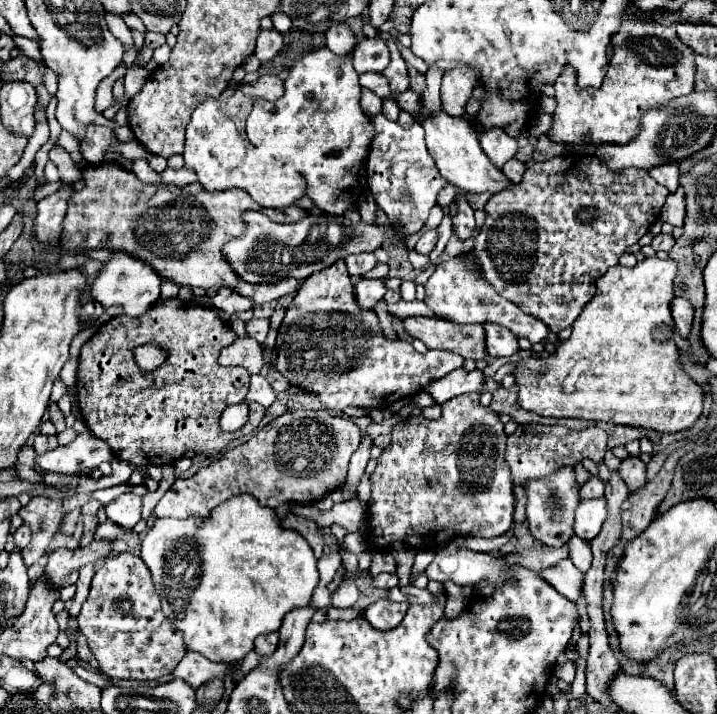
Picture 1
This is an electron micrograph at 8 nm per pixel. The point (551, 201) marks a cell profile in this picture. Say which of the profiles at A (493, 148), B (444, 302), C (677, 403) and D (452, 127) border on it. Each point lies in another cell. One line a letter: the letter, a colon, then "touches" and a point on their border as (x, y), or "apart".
A: apart
B: touches (506, 298)
C: touches (593, 293)
D: touches (504, 190)

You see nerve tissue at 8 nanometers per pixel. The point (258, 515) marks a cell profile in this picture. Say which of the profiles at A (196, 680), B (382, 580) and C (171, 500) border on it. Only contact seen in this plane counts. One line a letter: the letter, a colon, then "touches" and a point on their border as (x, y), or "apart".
A: touches (208, 658)
B: apart
C: touches (235, 496)

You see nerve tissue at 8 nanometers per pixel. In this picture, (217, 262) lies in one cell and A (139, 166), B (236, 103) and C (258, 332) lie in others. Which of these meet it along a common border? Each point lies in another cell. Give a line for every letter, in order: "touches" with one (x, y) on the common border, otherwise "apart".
A: touches (142, 182)
B: touches (240, 189)
C: apart

